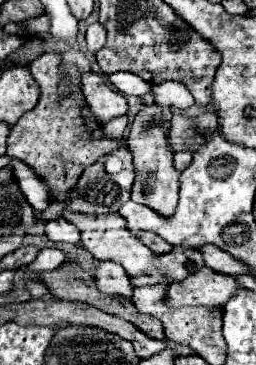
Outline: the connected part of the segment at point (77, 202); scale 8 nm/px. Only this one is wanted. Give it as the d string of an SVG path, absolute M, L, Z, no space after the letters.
M126 146L114 150L108 156L102 156L96 164L92 164L90 168L84 170L84 174L80 176L76 188L70 192L70 200L68 202L52 202L42 214L42 220L56 220L60 216L60 212L68 206L74 212L84 212L84 214L114 214L120 210L120 206L124 202L130 200L130 190L132 190L132 182L134 182L134 162L132 162L132 154Z

